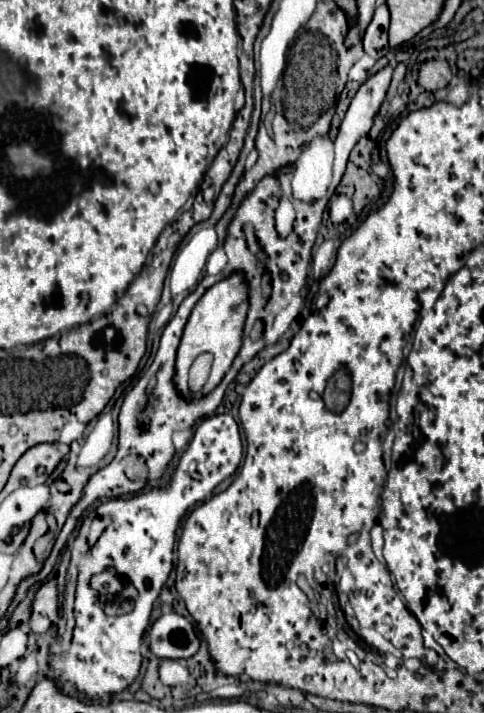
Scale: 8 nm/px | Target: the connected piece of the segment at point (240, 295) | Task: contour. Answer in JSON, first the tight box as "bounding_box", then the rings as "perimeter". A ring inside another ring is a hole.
{"bounding_box":[176,272,248,398],"perimeter":[[[232,272],[224,280],[216,282],[196,302],[196,306],[188,318],[188,324],[184,328],[184,336],[182,336],[182,342],[178,348],[178,356],[176,356],[176,386],[186,398],[190,398],[188,370],[200,352],[212,352],[214,354],[210,378],[204,384],[202,394],[208,394],[222,380],[222,376],[228,372],[232,360],[236,358],[236,354],[242,346],[242,330],[244,330],[246,314],[248,314],[248,282],[244,280],[244,276],[240,276],[240,272]]]}

